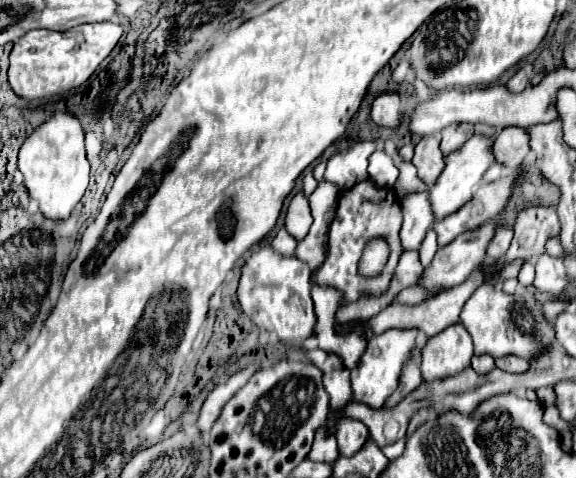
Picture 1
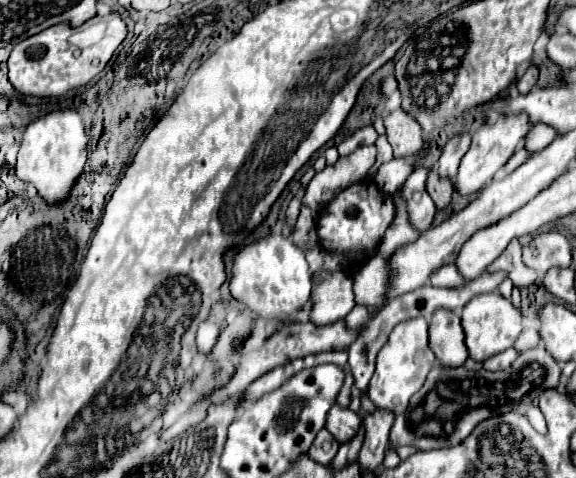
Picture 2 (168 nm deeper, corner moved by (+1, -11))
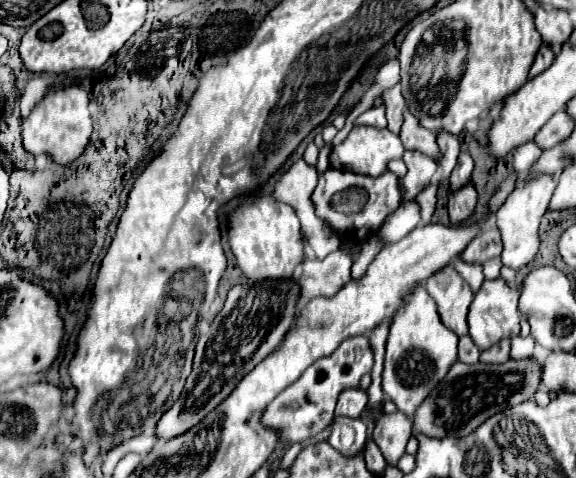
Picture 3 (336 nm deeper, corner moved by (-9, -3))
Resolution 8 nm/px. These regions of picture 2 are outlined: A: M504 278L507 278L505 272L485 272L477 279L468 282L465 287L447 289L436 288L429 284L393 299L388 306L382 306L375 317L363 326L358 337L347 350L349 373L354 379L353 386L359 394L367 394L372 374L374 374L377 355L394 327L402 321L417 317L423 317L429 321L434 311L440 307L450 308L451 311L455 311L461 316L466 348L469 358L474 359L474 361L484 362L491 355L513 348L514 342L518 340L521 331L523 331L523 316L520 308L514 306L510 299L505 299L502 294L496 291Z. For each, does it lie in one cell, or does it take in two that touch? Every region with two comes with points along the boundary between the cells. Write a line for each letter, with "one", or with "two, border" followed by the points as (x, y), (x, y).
A: two, border (495, 291), (491, 290), (474, 294), (463, 305), (460, 314)

